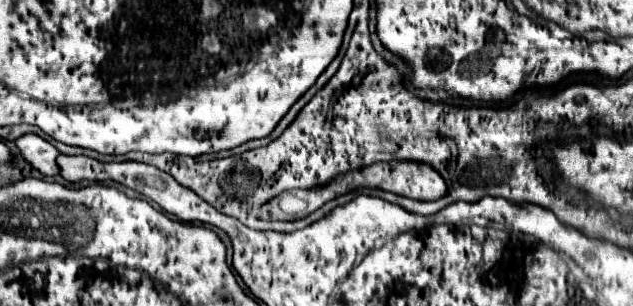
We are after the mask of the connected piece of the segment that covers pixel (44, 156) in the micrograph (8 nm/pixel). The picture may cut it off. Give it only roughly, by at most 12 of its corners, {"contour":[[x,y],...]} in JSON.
{"contour":[[39,135],[17,141],[21,157],[43,175],[59,175],[61,155]]}

